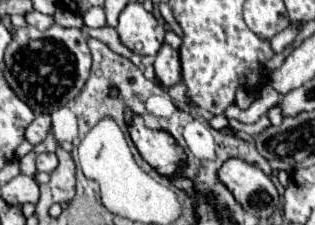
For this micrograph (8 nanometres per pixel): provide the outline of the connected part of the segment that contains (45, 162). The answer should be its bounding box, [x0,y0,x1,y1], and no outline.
[37,152,57,172]

